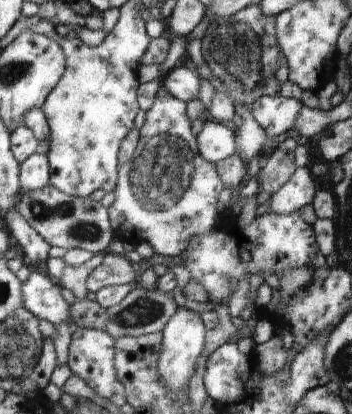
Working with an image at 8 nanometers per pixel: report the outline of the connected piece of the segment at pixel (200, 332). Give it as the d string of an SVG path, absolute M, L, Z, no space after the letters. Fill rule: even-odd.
M177 306L176 313L165 323L161 332L162 345L158 358L158 375L164 378L164 383L171 392L180 393L185 387L188 388L195 362L201 356L207 331L201 317L187 307Z

